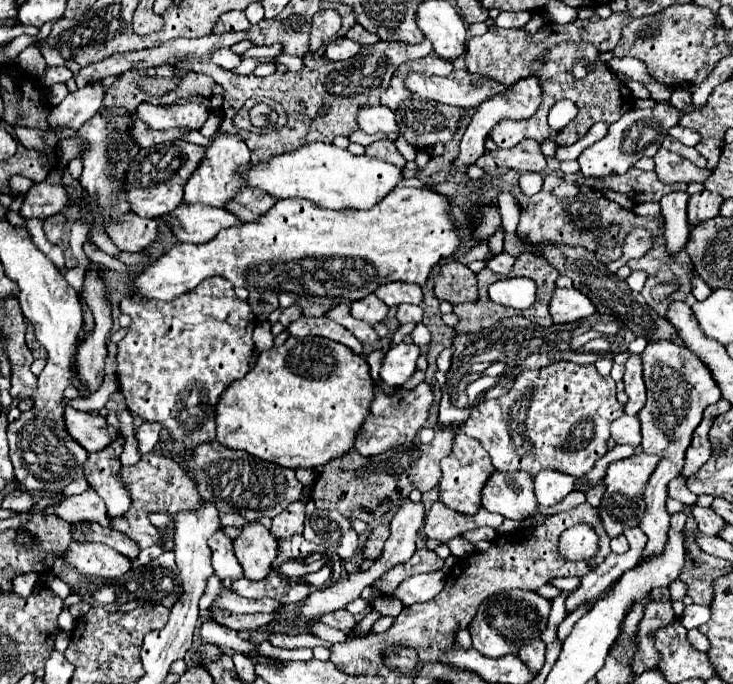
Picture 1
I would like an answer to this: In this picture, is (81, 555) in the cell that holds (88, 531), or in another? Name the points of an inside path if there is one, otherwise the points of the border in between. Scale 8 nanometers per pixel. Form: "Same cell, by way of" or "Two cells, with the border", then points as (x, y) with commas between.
Two cells, with the border (72, 541), (82, 545), (88, 545), (88, 543), (106, 544), (132, 561)

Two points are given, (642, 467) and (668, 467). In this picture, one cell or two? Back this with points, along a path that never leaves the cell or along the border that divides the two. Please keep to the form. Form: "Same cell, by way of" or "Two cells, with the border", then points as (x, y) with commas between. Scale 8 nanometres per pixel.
Two cells, with the border (639, 449), (647, 454), (657, 454), (660, 457), (655, 471), (650, 475), (649, 481), (645, 484), (642, 491), (644, 514), (639, 522), (639, 527)

